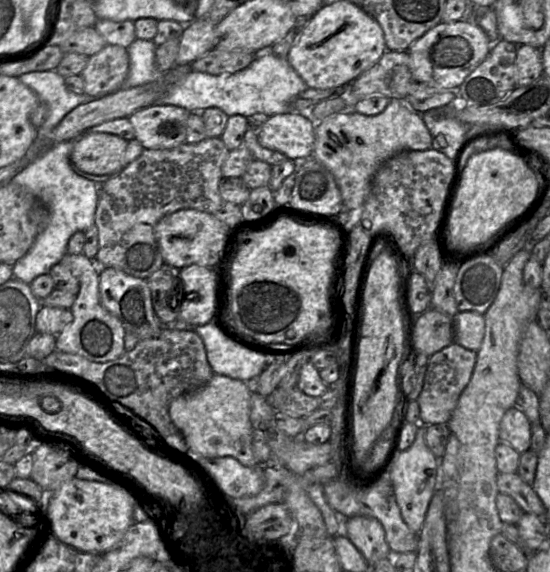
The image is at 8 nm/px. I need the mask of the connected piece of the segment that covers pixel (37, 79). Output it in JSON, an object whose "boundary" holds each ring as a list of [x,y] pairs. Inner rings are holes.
{"boundary":[[[56,70],[34,71],[18,77],[31,88],[47,107],[47,117],[39,129],[39,136],[49,135],[61,120],[75,107],[96,98],[87,94],[76,94],[69,90],[65,77]]]}

